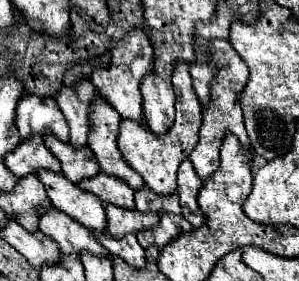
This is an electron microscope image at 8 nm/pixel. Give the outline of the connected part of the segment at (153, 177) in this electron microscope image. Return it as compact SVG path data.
M178 63L178 67L174 69L174 75L172 75L172 83L174 83L174 91L176 91L176 121L166 135L156 137L146 129L144 123L138 125L138 123L132 123L128 119L120 123L120 135L118 135L118 149L124 155L126 163L138 175L142 175L144 183L156 195L164 195L164 197L168 197L176 191L178 167L184 159L188 159L190 151L196 147L198 129L202 125L202 107L200 107L200 101L196 97L194 87L192 87L192 79L190 79L186 63Z

